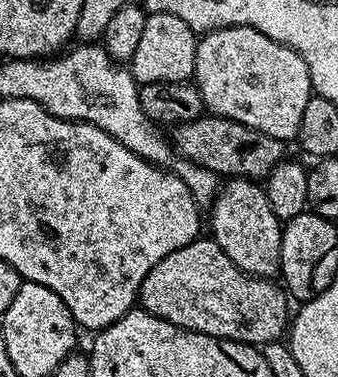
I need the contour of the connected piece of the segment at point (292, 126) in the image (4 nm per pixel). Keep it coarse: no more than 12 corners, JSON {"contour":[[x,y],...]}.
{"contour":[[256,26],[204,33],[212,115],[298,139],[313,97],[298,50]]}

